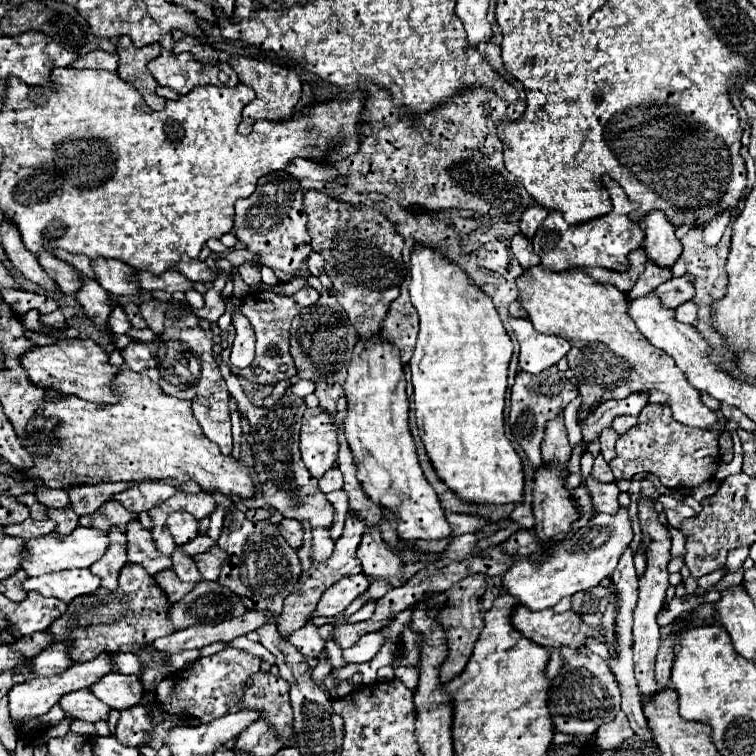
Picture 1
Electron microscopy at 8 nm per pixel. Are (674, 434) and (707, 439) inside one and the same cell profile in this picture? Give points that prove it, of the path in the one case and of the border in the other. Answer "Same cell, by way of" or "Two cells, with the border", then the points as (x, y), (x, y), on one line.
Same cell, by way of (688, 442)

